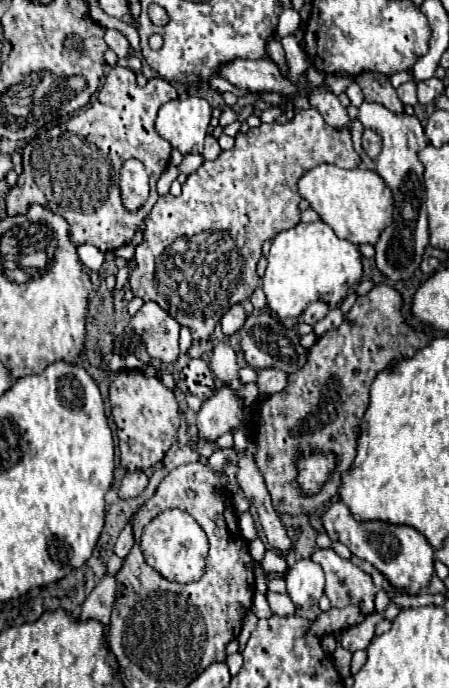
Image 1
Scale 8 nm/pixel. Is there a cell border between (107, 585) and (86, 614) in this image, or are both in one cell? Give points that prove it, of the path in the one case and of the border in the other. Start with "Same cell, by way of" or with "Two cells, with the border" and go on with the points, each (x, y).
Same cell, by way of (93, 598)

